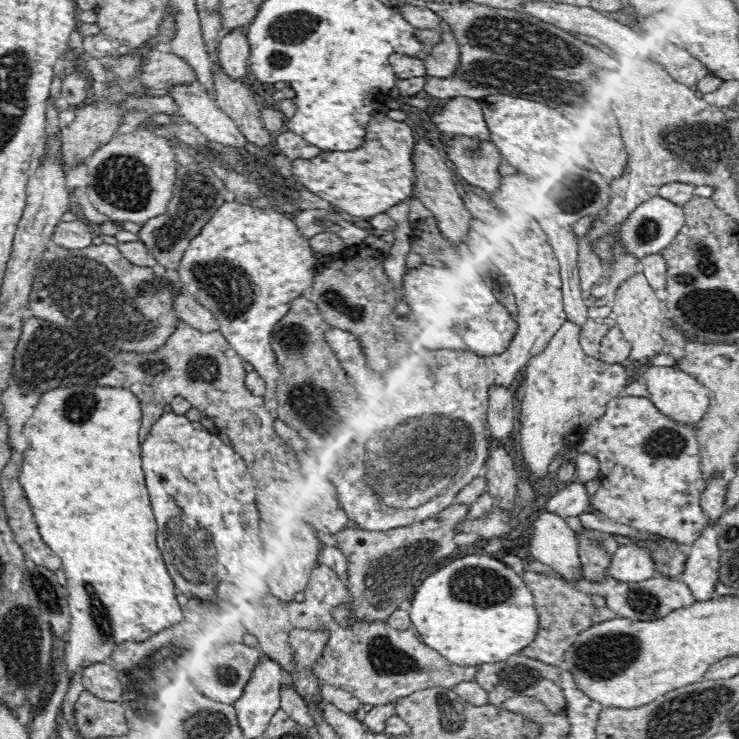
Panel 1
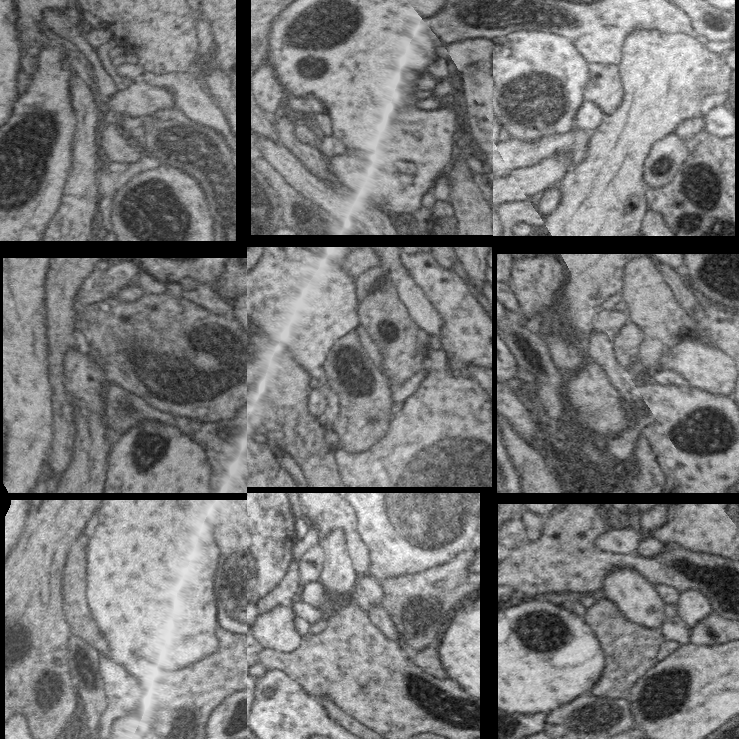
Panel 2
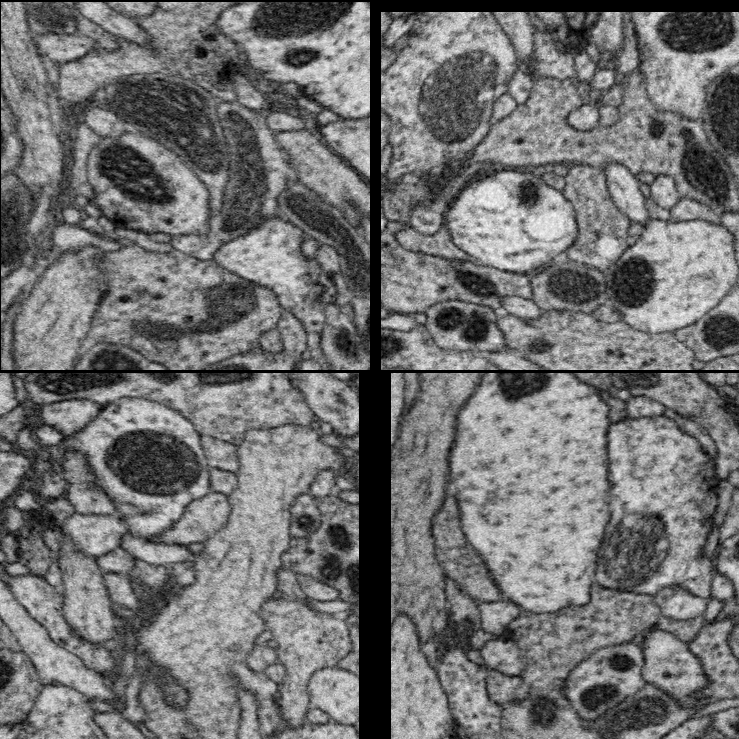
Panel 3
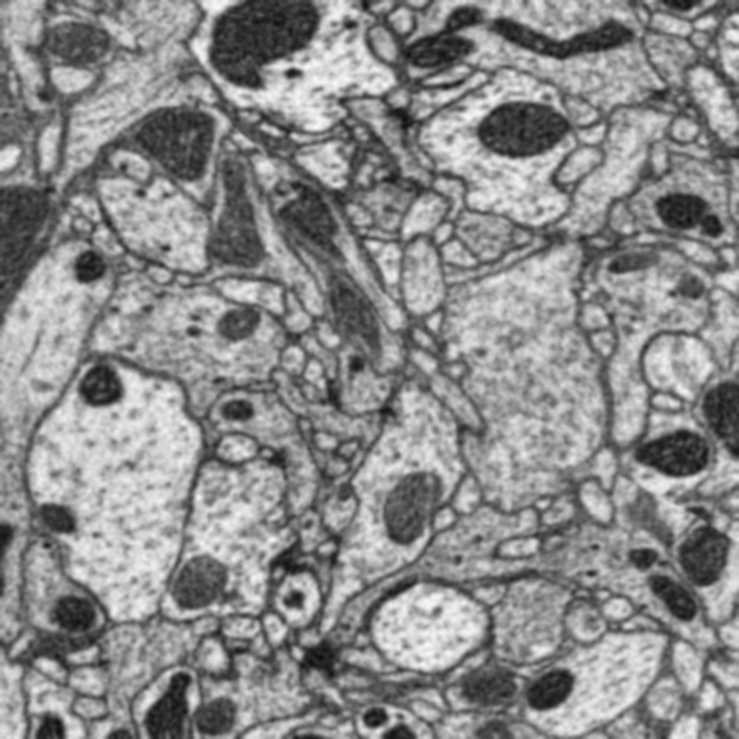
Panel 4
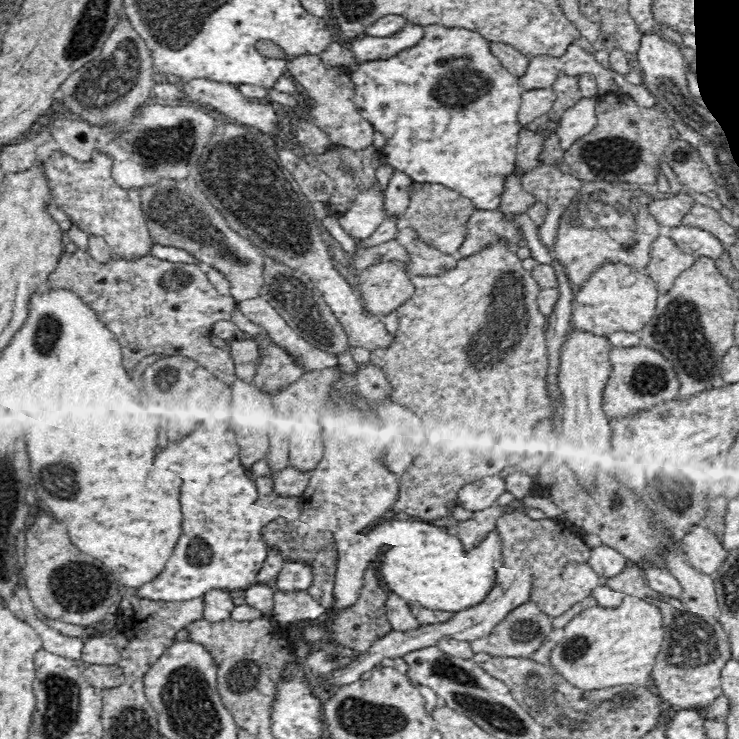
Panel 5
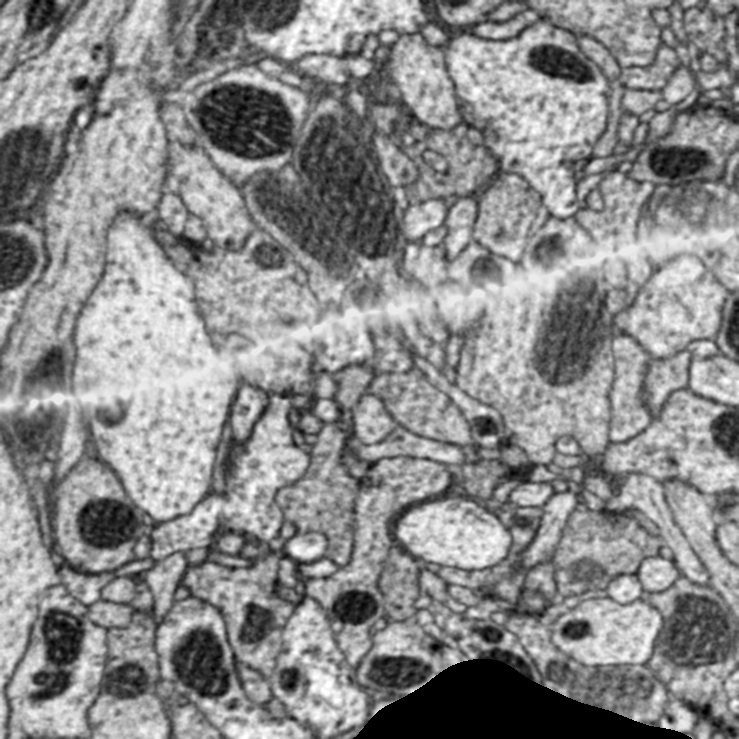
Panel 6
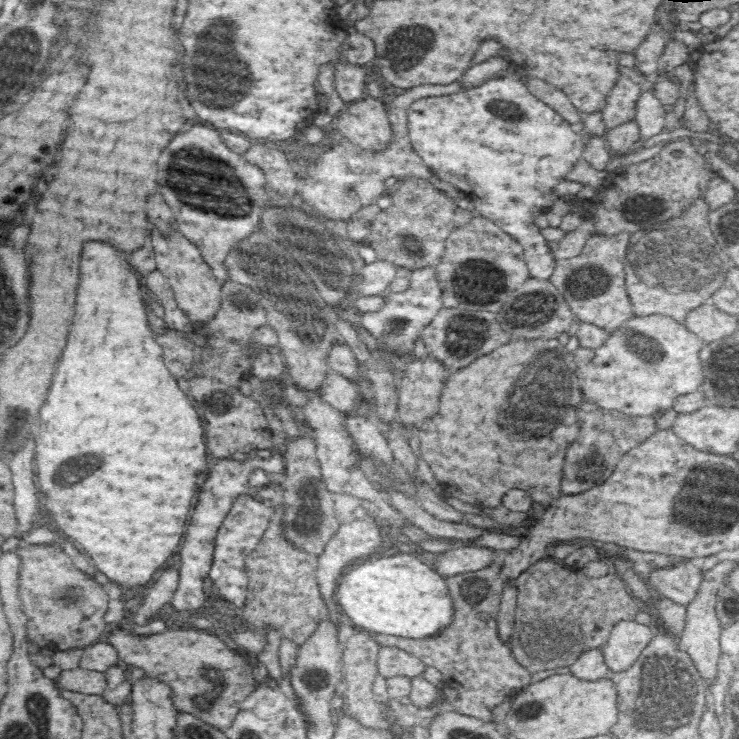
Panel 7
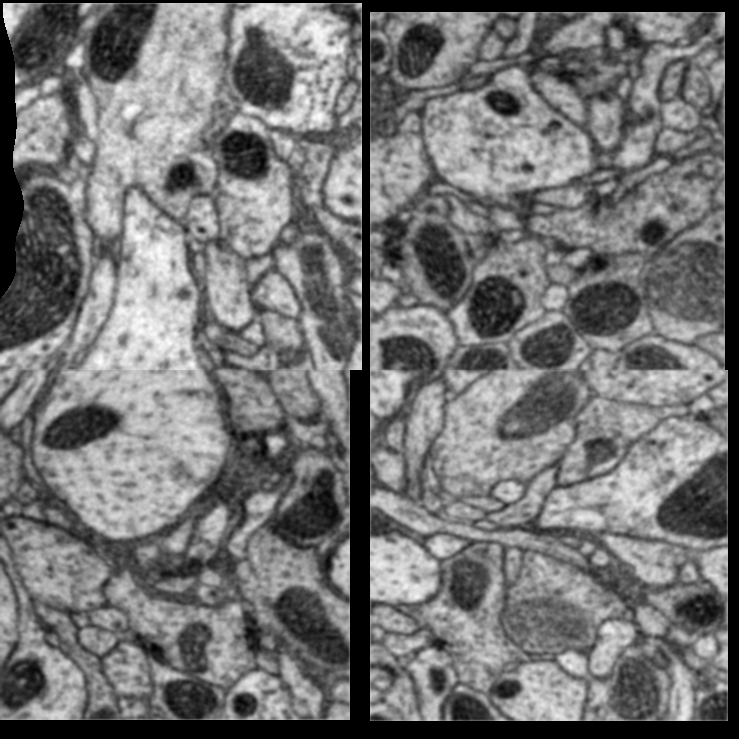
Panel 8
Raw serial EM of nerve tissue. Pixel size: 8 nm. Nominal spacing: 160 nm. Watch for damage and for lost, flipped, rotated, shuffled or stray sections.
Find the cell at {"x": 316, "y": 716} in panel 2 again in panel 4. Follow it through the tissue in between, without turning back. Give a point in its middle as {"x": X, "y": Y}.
{"x": 210, "y": 654}

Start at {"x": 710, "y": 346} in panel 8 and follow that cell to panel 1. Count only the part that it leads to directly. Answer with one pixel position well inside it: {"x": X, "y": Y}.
{"x": 717, "y": 365}

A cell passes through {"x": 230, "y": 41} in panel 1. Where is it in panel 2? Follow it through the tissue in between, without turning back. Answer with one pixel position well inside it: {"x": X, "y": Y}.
{"x": 268, "y": 92}

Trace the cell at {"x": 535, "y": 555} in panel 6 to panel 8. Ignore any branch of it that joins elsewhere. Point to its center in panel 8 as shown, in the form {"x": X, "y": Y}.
{"x": 678, "y": 479}

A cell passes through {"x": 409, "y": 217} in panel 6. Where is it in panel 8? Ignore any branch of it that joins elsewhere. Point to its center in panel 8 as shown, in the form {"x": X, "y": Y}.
{"x": 375, "y": 295}

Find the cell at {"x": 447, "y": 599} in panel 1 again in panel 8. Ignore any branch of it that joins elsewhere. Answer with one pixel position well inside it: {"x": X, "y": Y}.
{"x": 389, "y": 569}

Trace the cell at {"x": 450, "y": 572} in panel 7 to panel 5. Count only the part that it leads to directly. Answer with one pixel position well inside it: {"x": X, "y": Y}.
{"x": 484, "y": 494}

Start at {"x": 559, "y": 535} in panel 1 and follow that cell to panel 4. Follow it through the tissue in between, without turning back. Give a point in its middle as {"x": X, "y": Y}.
{"x": 585, "y": 623}

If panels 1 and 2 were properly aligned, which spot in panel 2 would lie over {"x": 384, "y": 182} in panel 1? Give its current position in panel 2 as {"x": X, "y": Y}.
{"x": 420, "y": 173}

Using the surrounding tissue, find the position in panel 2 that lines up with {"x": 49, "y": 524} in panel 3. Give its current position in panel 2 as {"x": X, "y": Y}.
{"x": 454, "y": 198}

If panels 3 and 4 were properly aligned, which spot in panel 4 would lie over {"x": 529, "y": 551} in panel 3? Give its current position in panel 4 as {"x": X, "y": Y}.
{"x": 108, "y": 578}

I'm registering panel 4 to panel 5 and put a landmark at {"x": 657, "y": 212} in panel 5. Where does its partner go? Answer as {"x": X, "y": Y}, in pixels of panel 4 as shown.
{"x": 716, "y": 262}

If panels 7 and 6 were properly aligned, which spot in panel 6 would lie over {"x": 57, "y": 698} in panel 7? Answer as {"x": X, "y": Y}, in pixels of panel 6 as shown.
{"x": 83, "y": 629}

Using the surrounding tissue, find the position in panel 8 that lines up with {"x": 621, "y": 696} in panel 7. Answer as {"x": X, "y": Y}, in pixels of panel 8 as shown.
{"x": 603, "y": 686}

